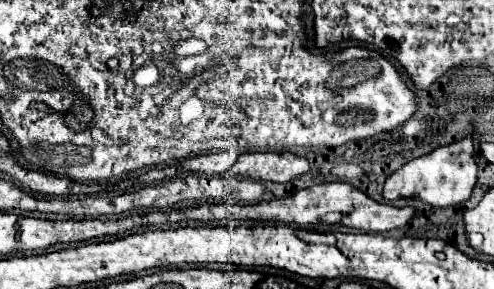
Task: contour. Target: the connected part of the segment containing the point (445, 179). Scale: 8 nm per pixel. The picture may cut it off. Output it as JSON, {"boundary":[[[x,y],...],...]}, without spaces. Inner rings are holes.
{"boundary":[[[464,138],[460,142],[442,146],[430,154],[424,154],[408,164],[404,164],[396,172],[392,172],[384,184],[382,196],[386,200],[418,198],[418,200],[424,200],[428,206],[436,206],[436,208],[456,206],[470,198],[472,188],[476,184],[476,172],[478,172],[478,166],[474,162],[472,138]]]}

